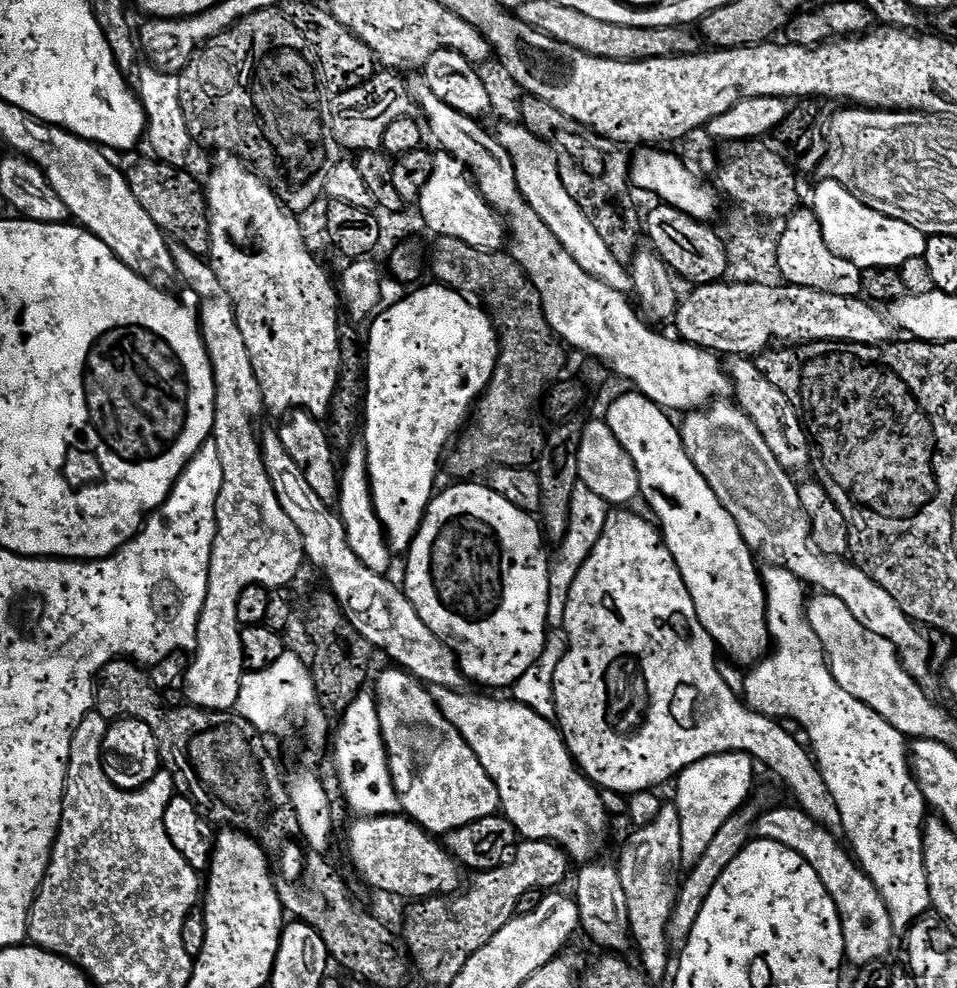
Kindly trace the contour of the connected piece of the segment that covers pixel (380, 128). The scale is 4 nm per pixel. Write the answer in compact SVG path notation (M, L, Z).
M380 70L376 73L373 73L371 79L367 81L365 84L359 84L356 87L348 88L345 91L338 92L338 93L331 93L327 95L323 99L323 108L321 110L321 117L324 119L324 130L329 141L332 140L336 144L341 144L341 146L346 150L368 150L376 145L376 147L383 141L384 132L391 125L394 121L406 118L411 115L410 106L412 107L412 99L411 99L411 92L407 86L407 81L401 76L399 73L390 71L390 70Z

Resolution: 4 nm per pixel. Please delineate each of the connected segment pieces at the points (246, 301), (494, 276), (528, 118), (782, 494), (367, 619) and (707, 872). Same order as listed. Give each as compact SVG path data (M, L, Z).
M239 158L221 160L224 161L209 174L208 184L206 180L210 263L236 308L238 330L242 330L246 350L250 350L250 362L254 362L254 374L260 383L264 407L269 413L287 414L303 410L310 416L327 417L342 371L342 316L338 311L337 285L304 245L304 232L296 221L299 219L281 204L269 190L268 183Z
M436 236L430 248L430 272L433 281L445 284L453 292L463 292L465 297L475 298L486 309L495 324L499 335L499 356L493 376L488 381L487 391L480 396L470 419L459 433L456 445L451 445L452 453L446 456L446 472L460 482L468 482L481 472L487 473L493 468L532 468L539 461L546 447L546 432L540 429L532 407L545 399L550 385L561 379L564 372L564 352L566 348L548 325L548 319L542 306L542 298L532 285L532 280L520 268L507 251L487 252L474 246L466 246L466 242L458 242L458 238Z
M527 95L523 99L521 124L539 138L541 144L549 147L558 164L564 189L593 223L610 252L620 263L629 263L634 255L634 240L642 236L642 218L630 196L631 161L625 154L627 151L590 132L536 96Z
M720 398L699 410L687 413L683 417L684 424L679 425L680 438L690 462L694 462L698 474L706 478L718 502L722 502L724 509L732 515L748 547L765 565L785 568L790 574L803 580L805 585L812 587L813 584L821 593L842 598L842 602L846 602L846 606L850 609L850 614L854 614L854 618L858 618L858 622L862 622L866 630L886 638L896 647L904 668L918 681L921 688L931 689L932 650L928 646L927 638L920 633L923 631L901 610L898 602L894 602L894 598L890 598L890 594L886 594L886 590L882 590L882 586L874 582L874 578L867 576L847 559L839 556L821 556L817 552L815 544L812 543L812 527L808 515L802 510L802 498L797 481L792 481L795 479L778 464L773 451L766 446L765 439L750 417L735 403L727 404L728 402L727 399Z
M272 430L265 436L263 433L260 451L264 453L266 474L274 486L274 494L278 494L278 502L282 502L282 510L286 510L290 522L298 526L298 534L302 534L307 563L313 564L328 579L327 587L352 628L358 630L358 634L362 634L364 641L377 653L385 652L395 667L409 672L421 684L432 688L463 689L466 677L460 670L456 653L428 629L422 618L418 618L418 610L414 610L407 592L399 583L391 584L387 575L370 570L360 556L354 554L343 519L324 504L314 490L310 490L294 458L286 454L277 431Z
M744 806L735 812L726 826L722 826L722 830L714 834L710 846L706 846L706 854L702 854L702 858L698 858L698 862L687 869L688 877L682 880L676 893L676 905L668 923L667 943L683 946L690 938L690 930L694 930L694 922L698 922L698 914L702 914L702 905L705 904L714 882L718 882L722 870L726 870L726 866L730 866L730 862L734 862L734 858L738 858L740 851L753 839L757 815L757 809L750 806Z

